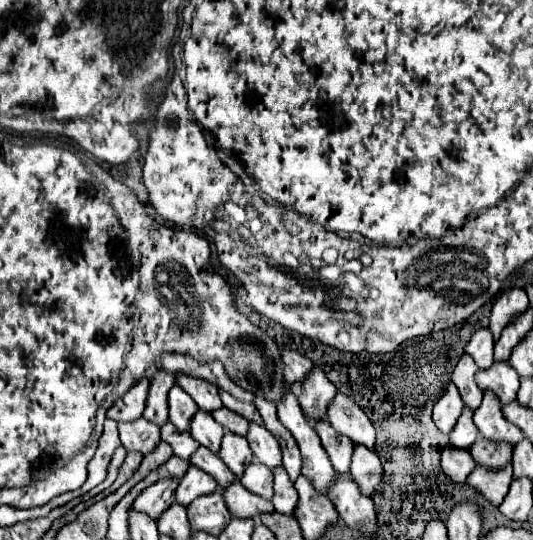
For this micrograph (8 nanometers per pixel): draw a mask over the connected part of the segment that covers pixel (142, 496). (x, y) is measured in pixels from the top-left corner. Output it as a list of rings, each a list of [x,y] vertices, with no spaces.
[[[167,477],[167,481],[157,481],[155,485],[149,485],[147,489],[143,489],[143,493],[139,493],[133,509],[157,519],[175,501],[177,485],[179,481],[175,481],[175,477]]]

